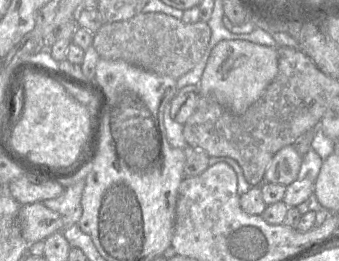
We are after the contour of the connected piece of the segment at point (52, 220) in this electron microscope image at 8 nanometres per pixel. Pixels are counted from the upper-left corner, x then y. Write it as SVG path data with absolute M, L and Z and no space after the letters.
M42 202L22 205L18 221L22 236L28 244L44 241L51 234L64 231L61 215Z

